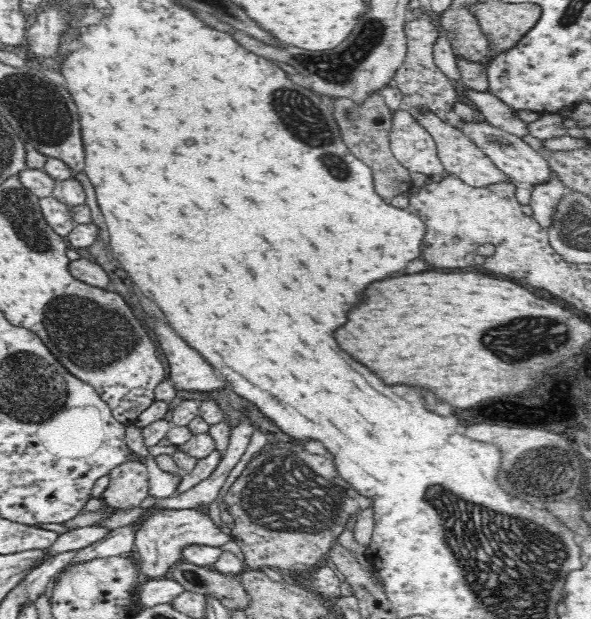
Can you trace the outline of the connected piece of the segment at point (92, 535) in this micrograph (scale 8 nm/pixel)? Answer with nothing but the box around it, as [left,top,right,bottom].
[30,525,108,571]

